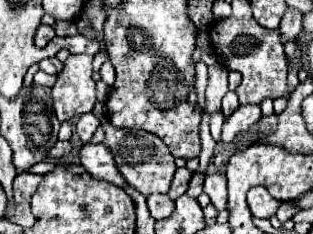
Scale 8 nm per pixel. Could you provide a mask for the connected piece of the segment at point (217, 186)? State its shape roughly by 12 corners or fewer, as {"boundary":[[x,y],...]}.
{"boundary":[[206,175],[204,193],[218,211],[226,209],[226,177]]}

